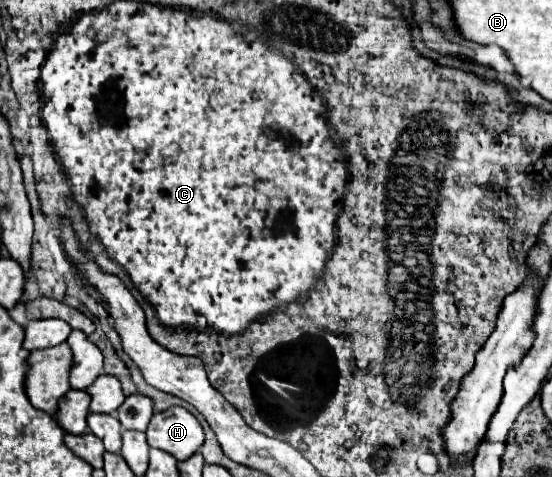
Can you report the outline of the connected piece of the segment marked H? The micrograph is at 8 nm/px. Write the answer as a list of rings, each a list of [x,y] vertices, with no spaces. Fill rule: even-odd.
[[[170,407],[152,417],[146,439],[150,447],[174,455],[176,461],[184,461],[204,443],[204,431],[190,411],[184,407]]]

